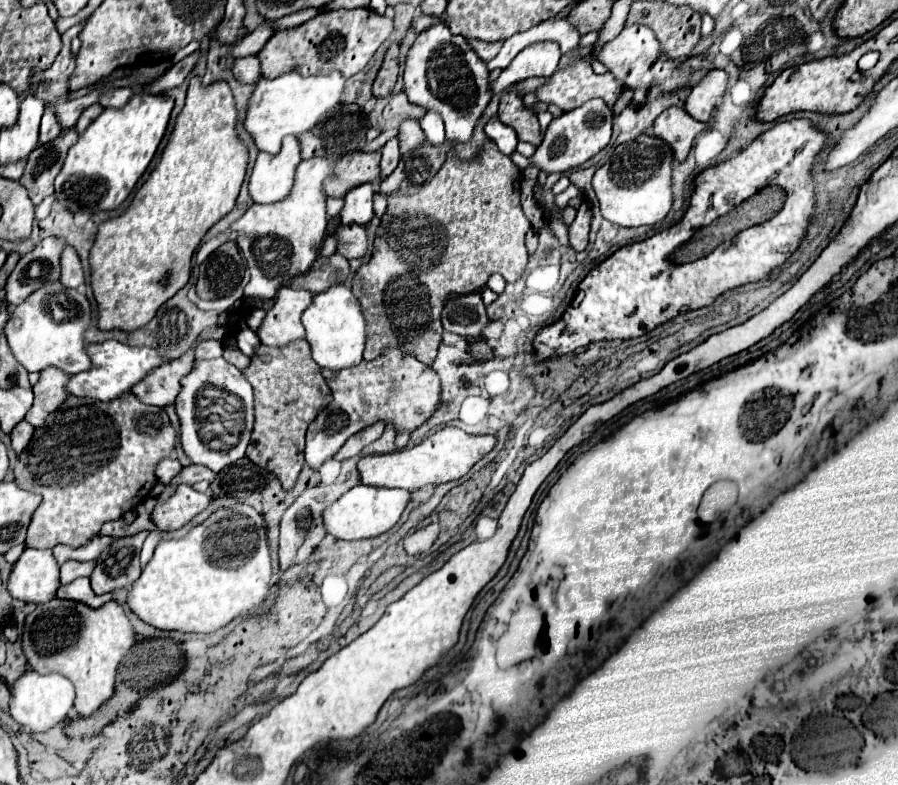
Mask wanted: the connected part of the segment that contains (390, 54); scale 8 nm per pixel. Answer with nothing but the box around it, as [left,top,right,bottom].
[372,44,400,98]

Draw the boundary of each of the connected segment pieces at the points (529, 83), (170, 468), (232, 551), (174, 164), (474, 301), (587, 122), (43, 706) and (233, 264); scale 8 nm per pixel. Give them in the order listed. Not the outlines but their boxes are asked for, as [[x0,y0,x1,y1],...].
[[509,77,546,96],[158,458,182,486],[128,502,272,634],[90,76,248,330],[442,292,488,340],[510,98,612,172],[10,670,76,734],[196,240,244,300]]

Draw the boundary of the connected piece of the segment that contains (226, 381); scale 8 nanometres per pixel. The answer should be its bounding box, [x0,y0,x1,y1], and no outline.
[176,358,254,472]

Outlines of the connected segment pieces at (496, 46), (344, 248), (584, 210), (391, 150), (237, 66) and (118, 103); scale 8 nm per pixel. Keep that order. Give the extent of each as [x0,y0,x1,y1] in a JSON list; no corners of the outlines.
[[470,40,502,62],[336,226,368,260],[570,200,592,252],[382,140,400,176],[234,56,262,84],[100,88,134,108]]

